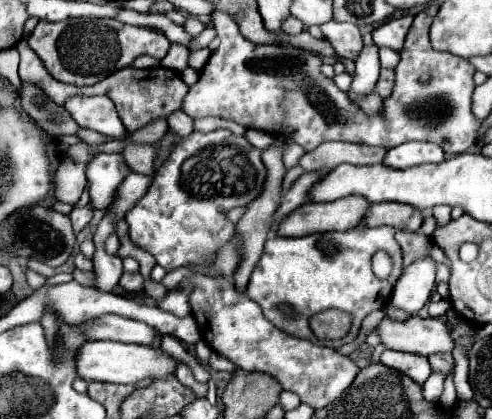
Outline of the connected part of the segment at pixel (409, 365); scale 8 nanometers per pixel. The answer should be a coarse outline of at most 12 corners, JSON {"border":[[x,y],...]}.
{"border":[[384,350],[380,362],[424,384],[430,376],[426,356]]}

